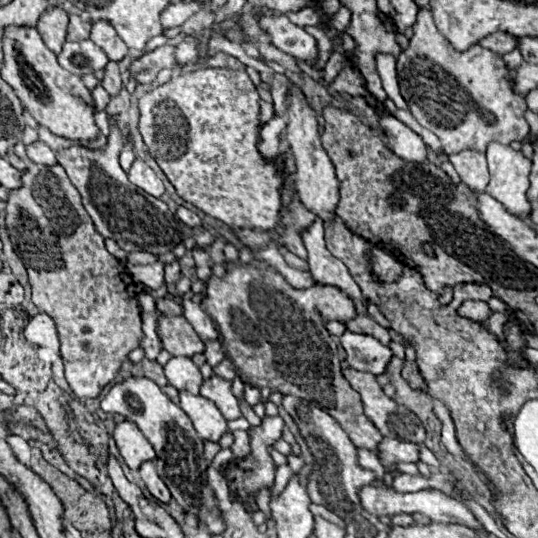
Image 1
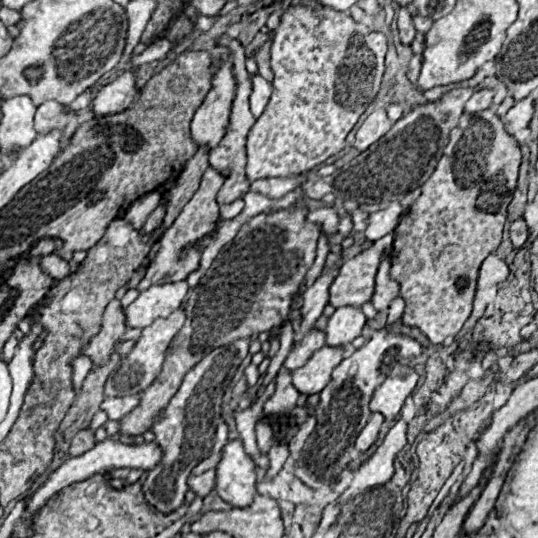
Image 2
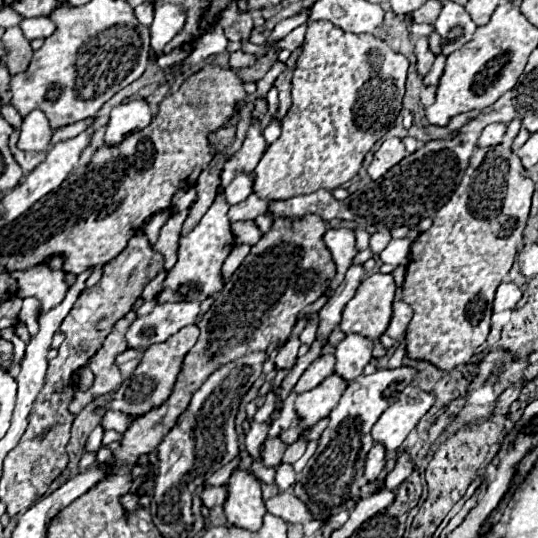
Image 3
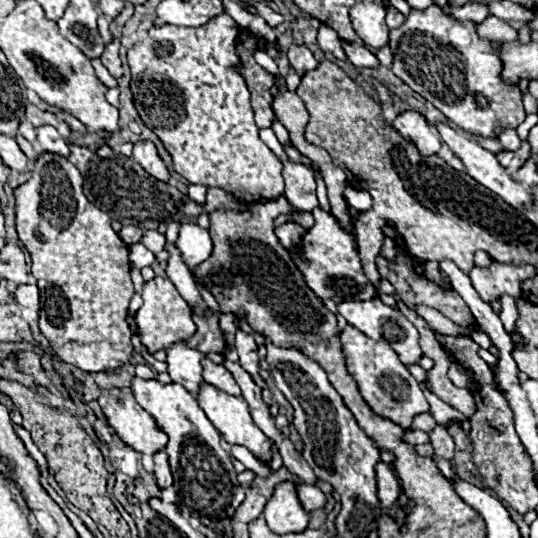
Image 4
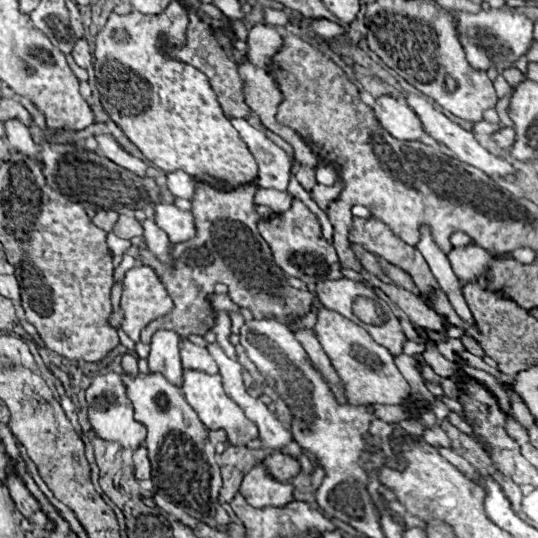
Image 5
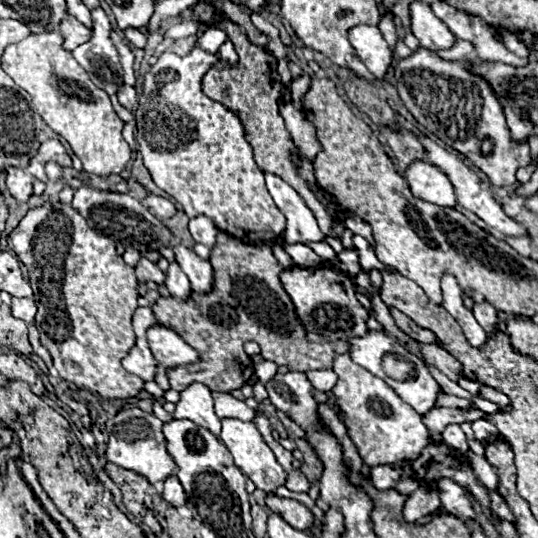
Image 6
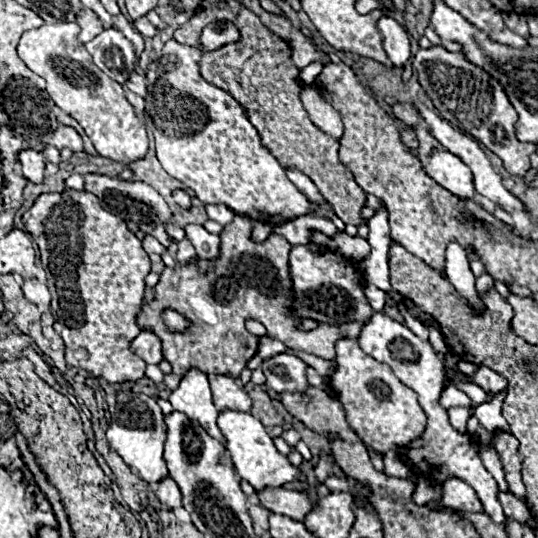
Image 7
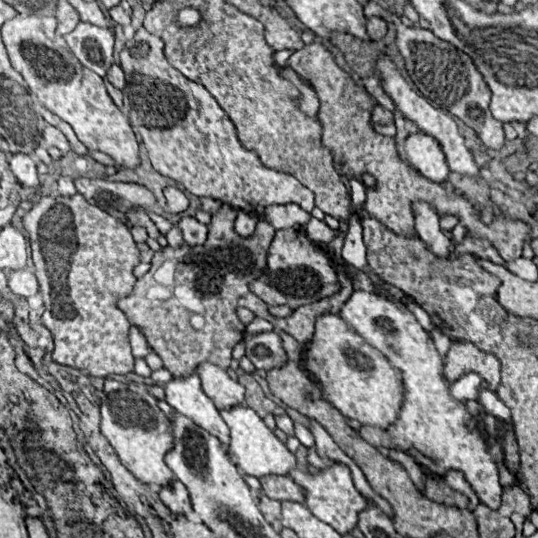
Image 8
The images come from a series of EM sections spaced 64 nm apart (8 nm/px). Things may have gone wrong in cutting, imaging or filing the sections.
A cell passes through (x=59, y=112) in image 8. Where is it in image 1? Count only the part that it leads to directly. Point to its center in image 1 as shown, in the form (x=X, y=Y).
(x=56, y=97)

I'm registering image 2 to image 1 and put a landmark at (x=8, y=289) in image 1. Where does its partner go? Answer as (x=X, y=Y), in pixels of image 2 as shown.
(x=525, y=231)

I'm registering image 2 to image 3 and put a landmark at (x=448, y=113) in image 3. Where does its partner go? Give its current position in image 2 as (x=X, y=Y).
(x=429, y=88)

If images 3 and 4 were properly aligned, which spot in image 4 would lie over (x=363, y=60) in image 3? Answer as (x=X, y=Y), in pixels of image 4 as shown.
(x=176, y=55)

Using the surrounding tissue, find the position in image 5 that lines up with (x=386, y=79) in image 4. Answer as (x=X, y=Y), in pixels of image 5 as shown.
(x=360, y=54)

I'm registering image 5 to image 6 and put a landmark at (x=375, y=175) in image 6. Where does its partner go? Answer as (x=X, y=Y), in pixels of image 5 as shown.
(x=348, y=115)

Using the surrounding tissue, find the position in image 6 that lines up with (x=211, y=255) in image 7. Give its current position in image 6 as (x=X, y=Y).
(x=202, y=281)

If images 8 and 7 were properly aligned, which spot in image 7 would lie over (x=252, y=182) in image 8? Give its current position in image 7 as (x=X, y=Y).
(x=268, y=193)

